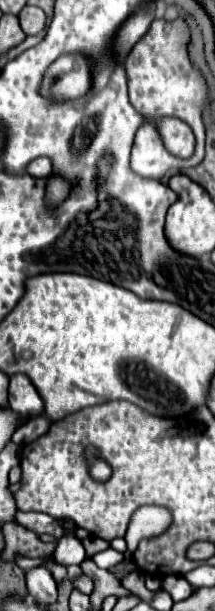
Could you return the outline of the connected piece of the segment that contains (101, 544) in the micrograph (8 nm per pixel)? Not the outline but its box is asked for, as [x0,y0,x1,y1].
[82,537,110,557]

